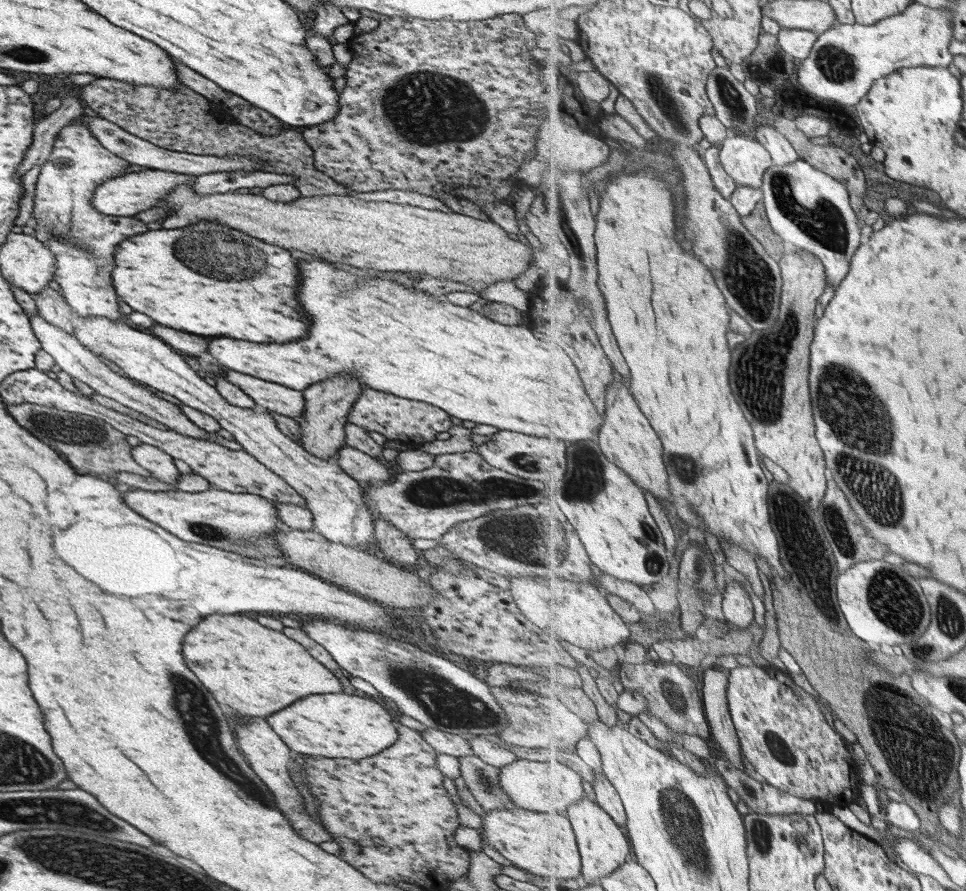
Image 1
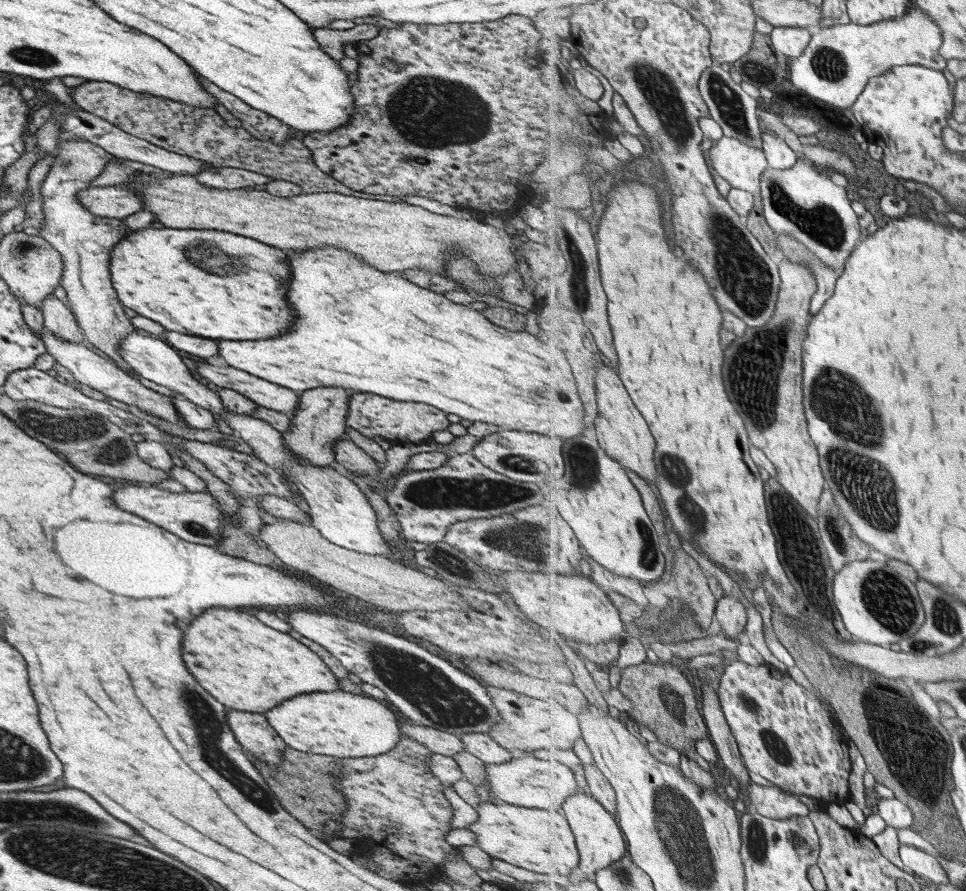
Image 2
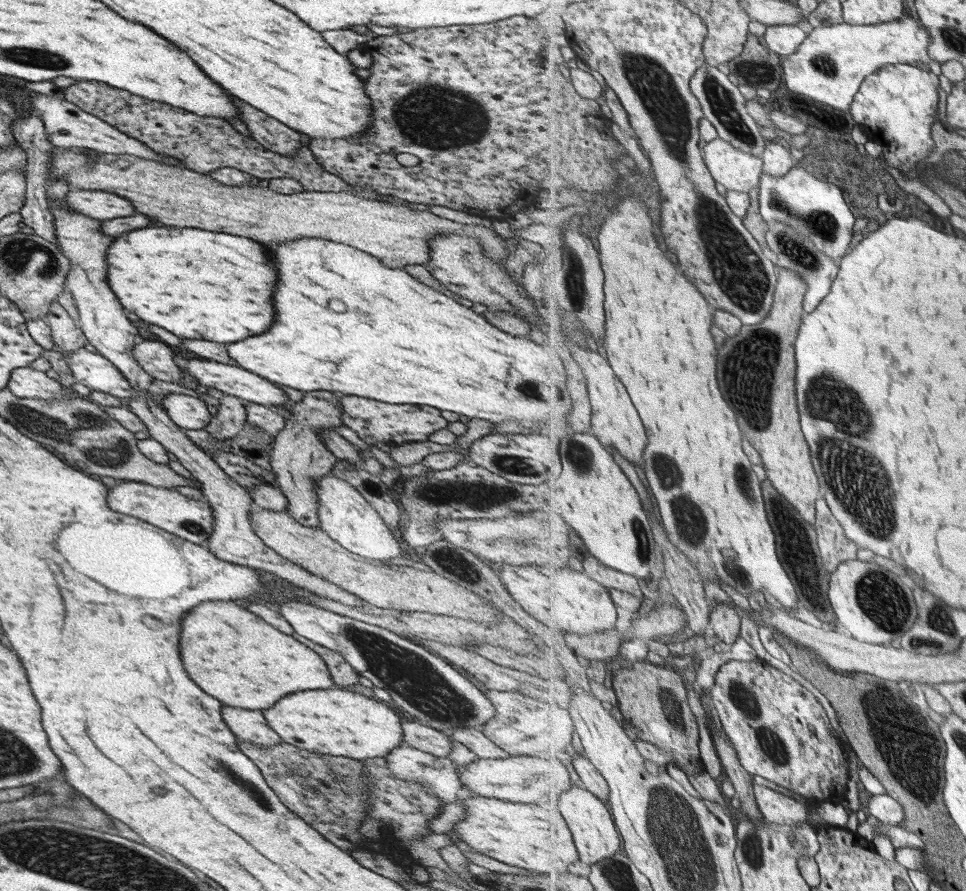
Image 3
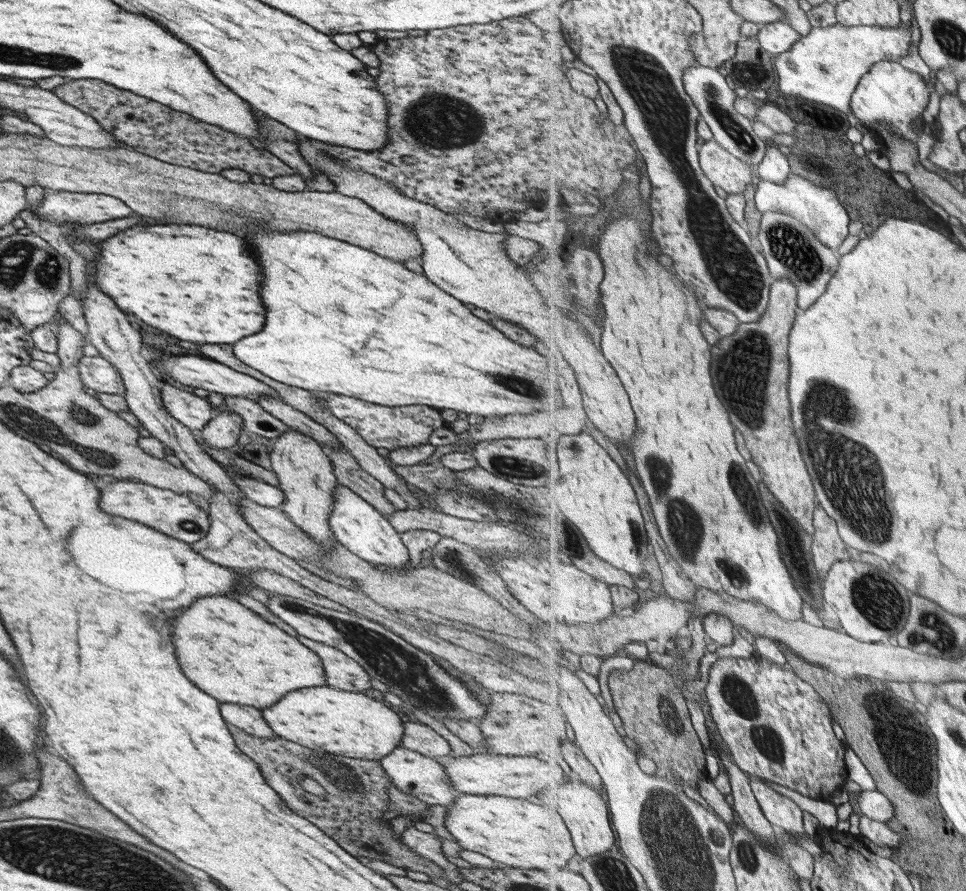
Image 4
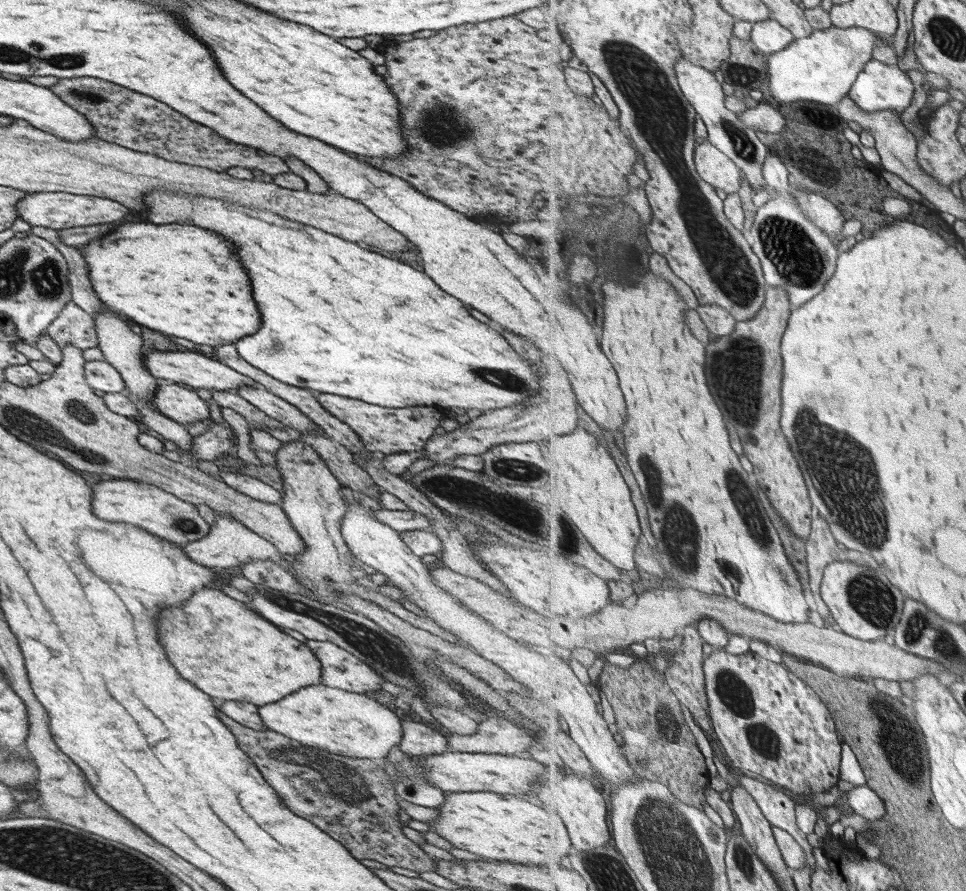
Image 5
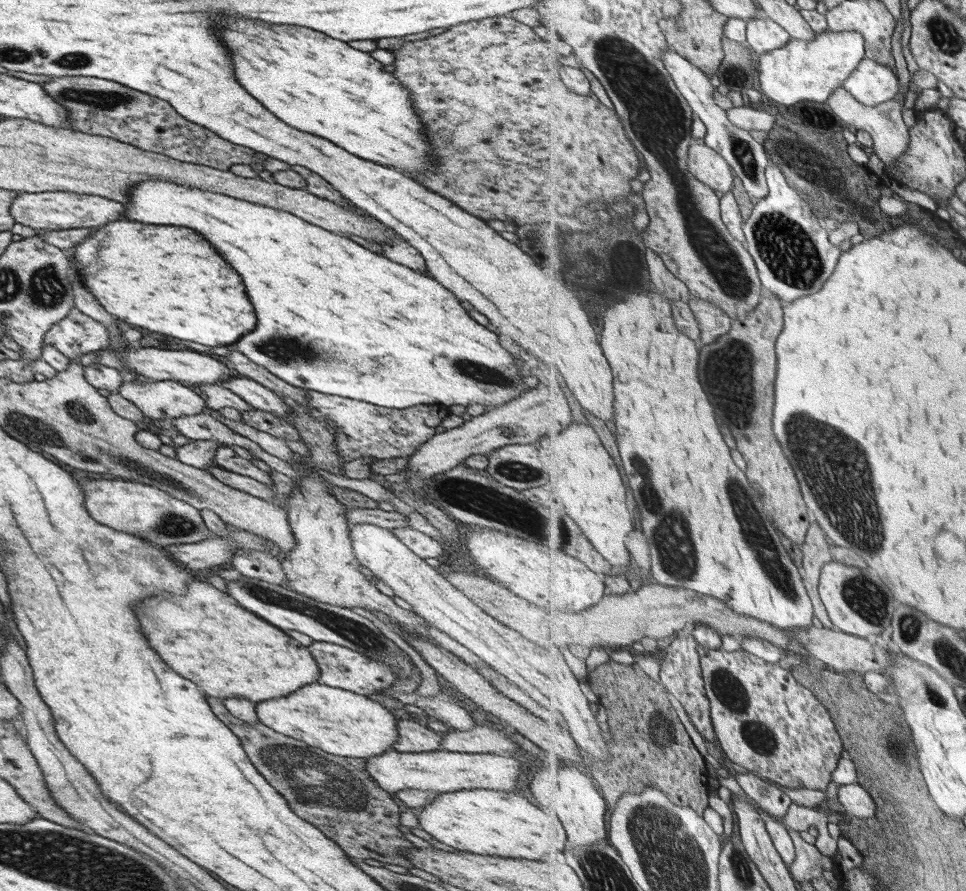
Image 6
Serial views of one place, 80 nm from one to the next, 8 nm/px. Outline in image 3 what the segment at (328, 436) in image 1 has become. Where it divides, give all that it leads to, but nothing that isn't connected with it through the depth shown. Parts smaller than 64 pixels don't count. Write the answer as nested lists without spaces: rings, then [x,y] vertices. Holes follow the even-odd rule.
[[[314,390],[304,392],[302,399],[288,406],[290,417],[286,418],[283,429],[273,438],[271,449],[268,450],[271,471],[278,482],[280,492],[285,496],[287,507],[285,512],[300,525],[318,528],[317,495],[314,491],[314,482],[330,474],[336,463],[336,458],[323,446],[317,431],[333,431],[334,426],[340,426],[340,404],[338,397],[341,394],[331,391]]]

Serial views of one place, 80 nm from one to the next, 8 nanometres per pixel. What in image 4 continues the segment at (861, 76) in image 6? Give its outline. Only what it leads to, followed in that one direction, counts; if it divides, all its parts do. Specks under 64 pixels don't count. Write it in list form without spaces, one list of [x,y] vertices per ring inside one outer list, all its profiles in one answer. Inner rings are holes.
[[[899,61],[878,62],[862,78],[857,87],[857,91],[852,96],[851,106],[854,116],[861,120],[867,128],[875,128],[880,122],[886,122],[903,138],[908,138],[912,142],[919,140],[919,128],[915,124],[917,118],[921,119],[923,112],[927,110],[931,102],[931,92],[929,84],[925,78],[909,68],[905,68]]]

